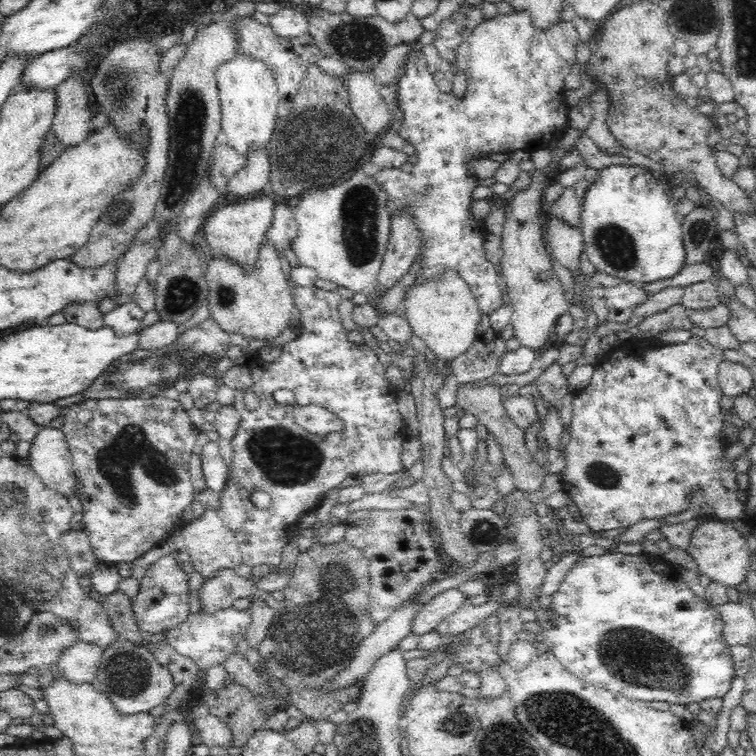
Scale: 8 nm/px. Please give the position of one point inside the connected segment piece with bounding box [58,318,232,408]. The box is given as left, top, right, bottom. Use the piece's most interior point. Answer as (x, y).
(147, 373)

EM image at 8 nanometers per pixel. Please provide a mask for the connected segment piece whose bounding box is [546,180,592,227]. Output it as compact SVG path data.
M580 180L578 184L565 188L562 196L551 205L547 205L547 210L551 216L561 218L562 222L570 226L581 226L581 212L584 198L586 198L586 190L590 188L588 180Z

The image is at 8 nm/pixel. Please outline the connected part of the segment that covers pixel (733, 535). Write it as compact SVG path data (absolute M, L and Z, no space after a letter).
M721 519L706 520L694 529L686 549L697 562L700 574L706 574L712 581L720 582L726 587L736 587L744 581L750 569L750 548L744 536L734 528L732 522Z

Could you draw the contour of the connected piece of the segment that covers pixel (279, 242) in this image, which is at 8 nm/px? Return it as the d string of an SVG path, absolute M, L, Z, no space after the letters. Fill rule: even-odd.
M277 199L277 201L265 240L274 245L277 254L285 261L287 255L290 254L291 242L297 235L299 226L294 216L294 210L285 204L284 200Z

